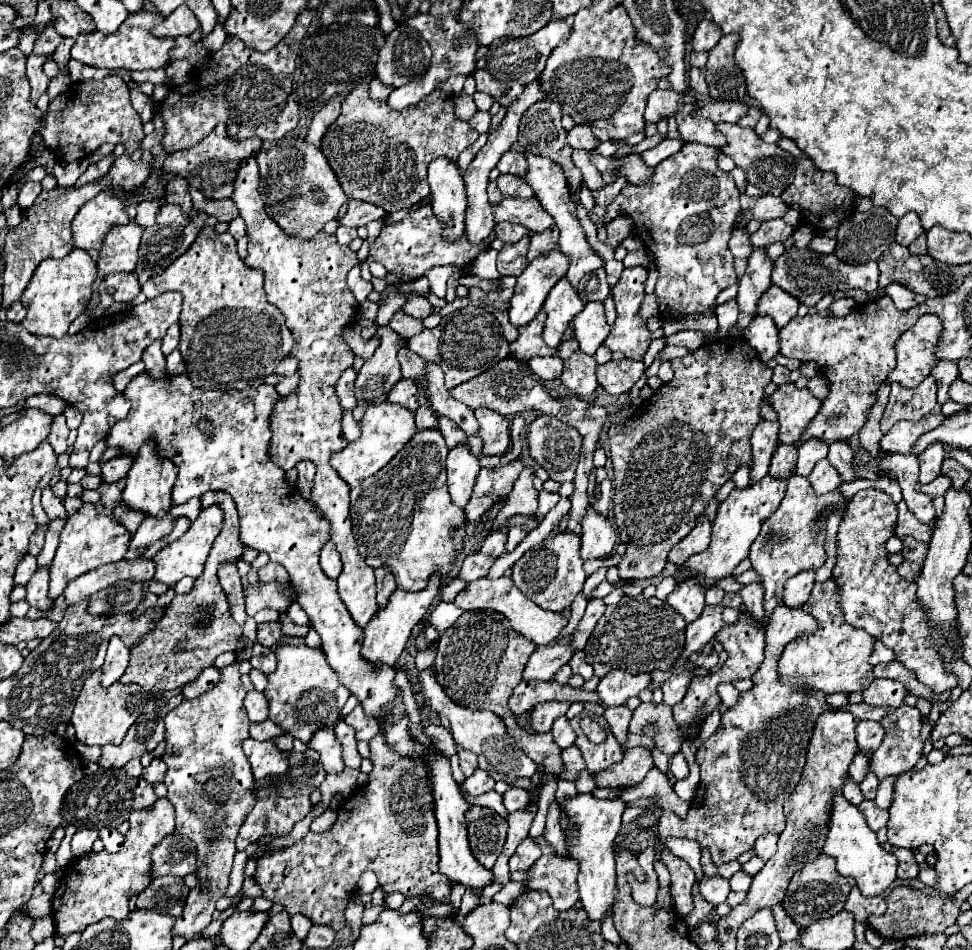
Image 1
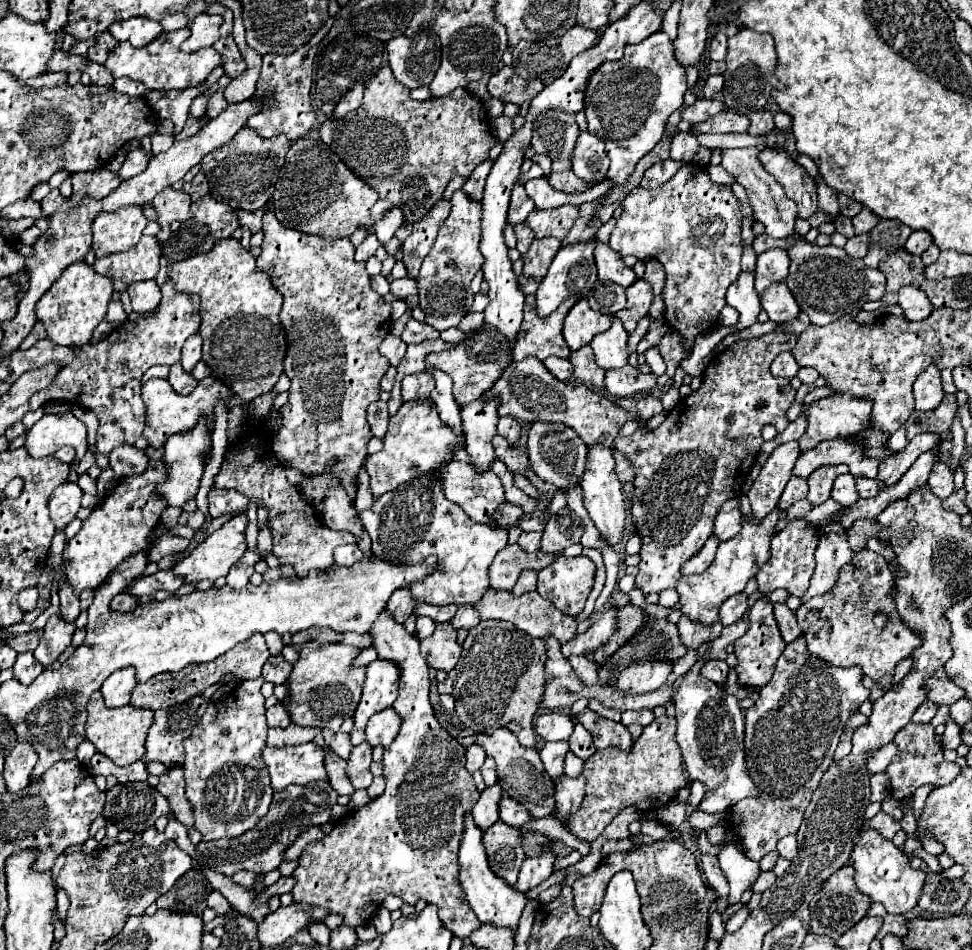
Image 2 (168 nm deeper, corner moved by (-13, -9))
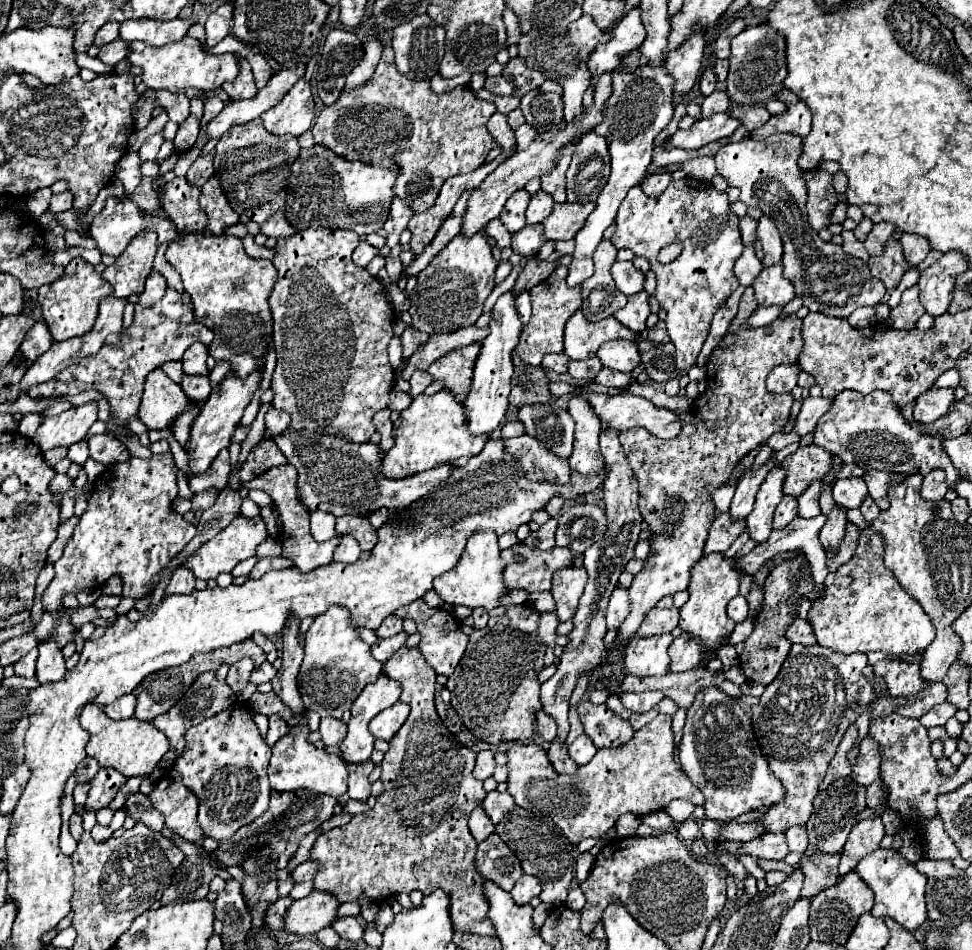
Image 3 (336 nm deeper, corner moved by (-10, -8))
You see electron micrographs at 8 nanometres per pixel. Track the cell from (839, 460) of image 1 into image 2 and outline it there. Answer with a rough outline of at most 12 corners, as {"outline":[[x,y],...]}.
{"outline":[[857,478],[861,498],[873,498],[879,492],[877,480]]}

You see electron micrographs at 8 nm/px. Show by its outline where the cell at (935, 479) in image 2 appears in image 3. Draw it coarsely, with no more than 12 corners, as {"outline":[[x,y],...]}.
{"outline":[[942,469],[924,475],[924,499],[940,501],[948,491]]}

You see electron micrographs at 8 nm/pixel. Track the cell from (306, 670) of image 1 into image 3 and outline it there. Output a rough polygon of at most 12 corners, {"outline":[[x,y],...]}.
{"outline":[[344,607],[304,635],[306,711],[342,719],[382,663]]}

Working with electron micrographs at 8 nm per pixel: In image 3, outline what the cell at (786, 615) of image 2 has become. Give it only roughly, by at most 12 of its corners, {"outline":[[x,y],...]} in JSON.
{"outline":[[796,617],[786,629],[790,643],[814,645],[808,621]]}

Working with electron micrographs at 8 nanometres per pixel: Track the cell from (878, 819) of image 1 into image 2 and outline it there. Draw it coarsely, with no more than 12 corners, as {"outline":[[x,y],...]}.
{"outline":[[885,812],[865,820],[863,830],[877,830],[887,840],[901,826]]}

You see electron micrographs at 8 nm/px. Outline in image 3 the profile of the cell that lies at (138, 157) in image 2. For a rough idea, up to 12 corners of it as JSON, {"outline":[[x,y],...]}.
{"outline":[[162,131],[140,147],[140,161],[156,161],[164,141]]}

